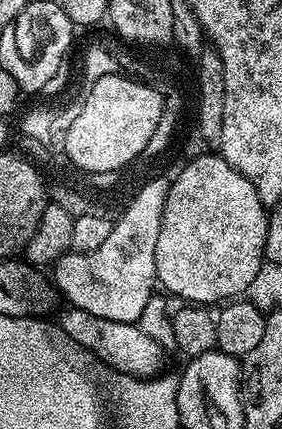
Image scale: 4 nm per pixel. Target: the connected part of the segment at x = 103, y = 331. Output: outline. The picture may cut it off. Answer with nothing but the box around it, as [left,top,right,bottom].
[56,308,164,378]

